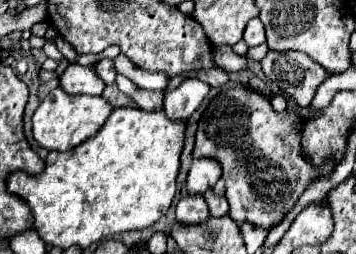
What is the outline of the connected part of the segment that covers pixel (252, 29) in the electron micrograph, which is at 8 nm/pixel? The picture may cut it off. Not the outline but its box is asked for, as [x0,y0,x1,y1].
[244,18,264,46]

